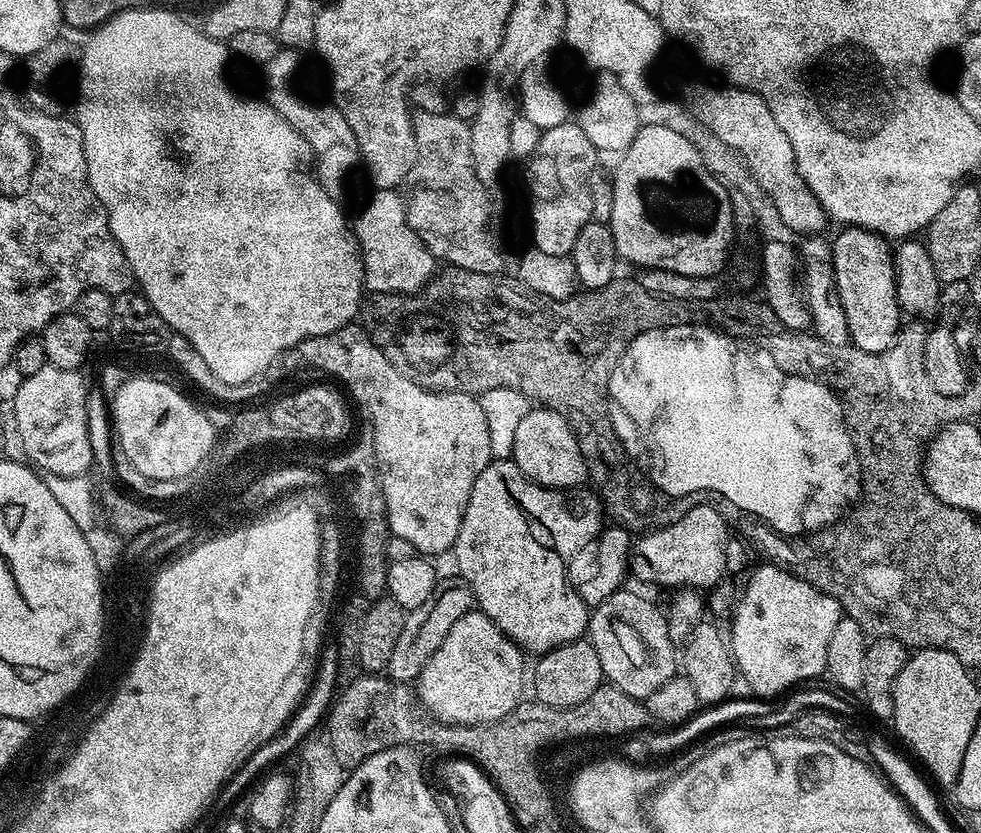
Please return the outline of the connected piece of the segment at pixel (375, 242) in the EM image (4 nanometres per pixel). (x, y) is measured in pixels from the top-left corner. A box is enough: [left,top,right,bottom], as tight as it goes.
[354,189,438,294]

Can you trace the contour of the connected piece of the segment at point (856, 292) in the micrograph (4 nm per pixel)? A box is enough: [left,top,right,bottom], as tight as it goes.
[831,226,902,352]

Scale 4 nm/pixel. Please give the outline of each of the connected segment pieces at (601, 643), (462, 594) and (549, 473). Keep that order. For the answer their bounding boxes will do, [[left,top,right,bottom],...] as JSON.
[[586,590,678,701],[386,574,474,685],[511,406,589,488]]

